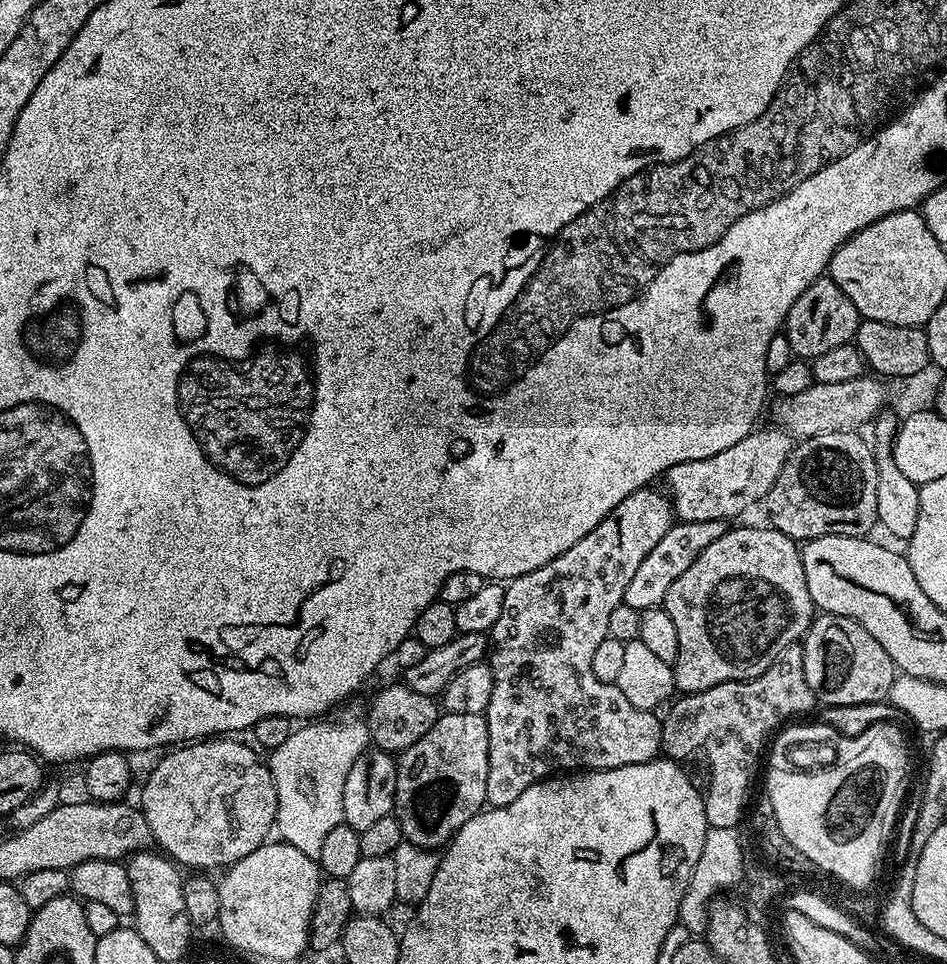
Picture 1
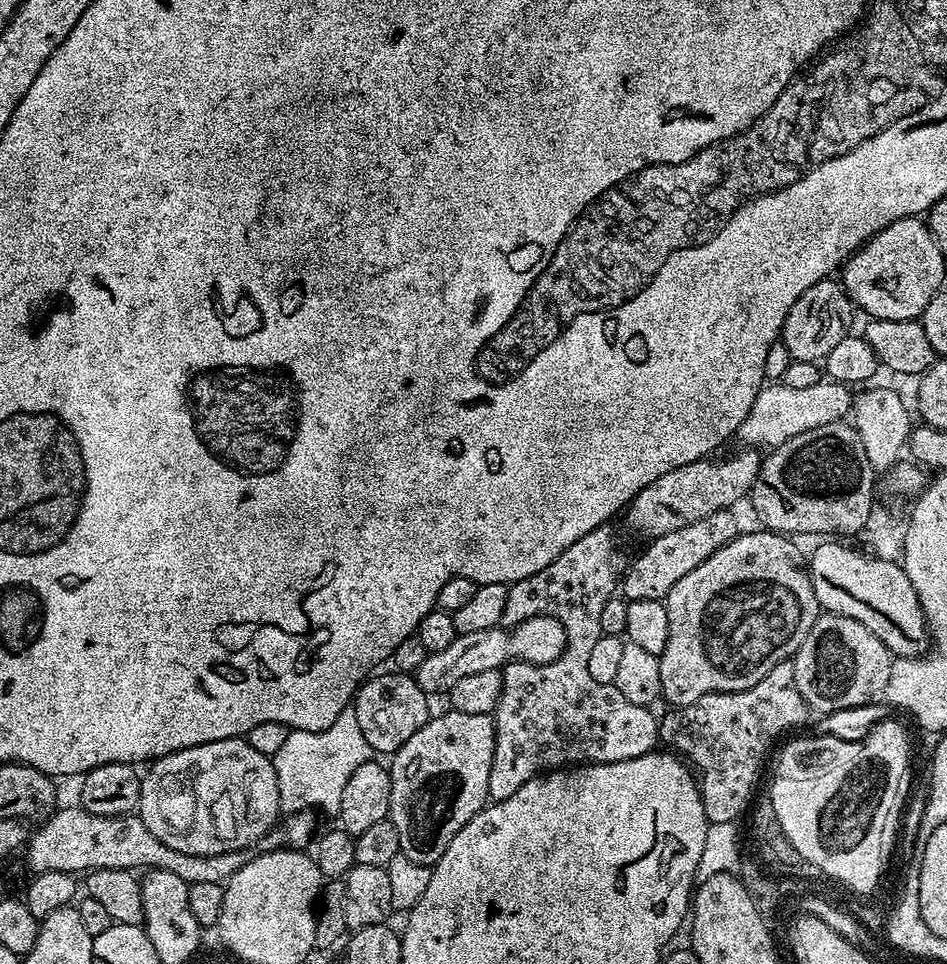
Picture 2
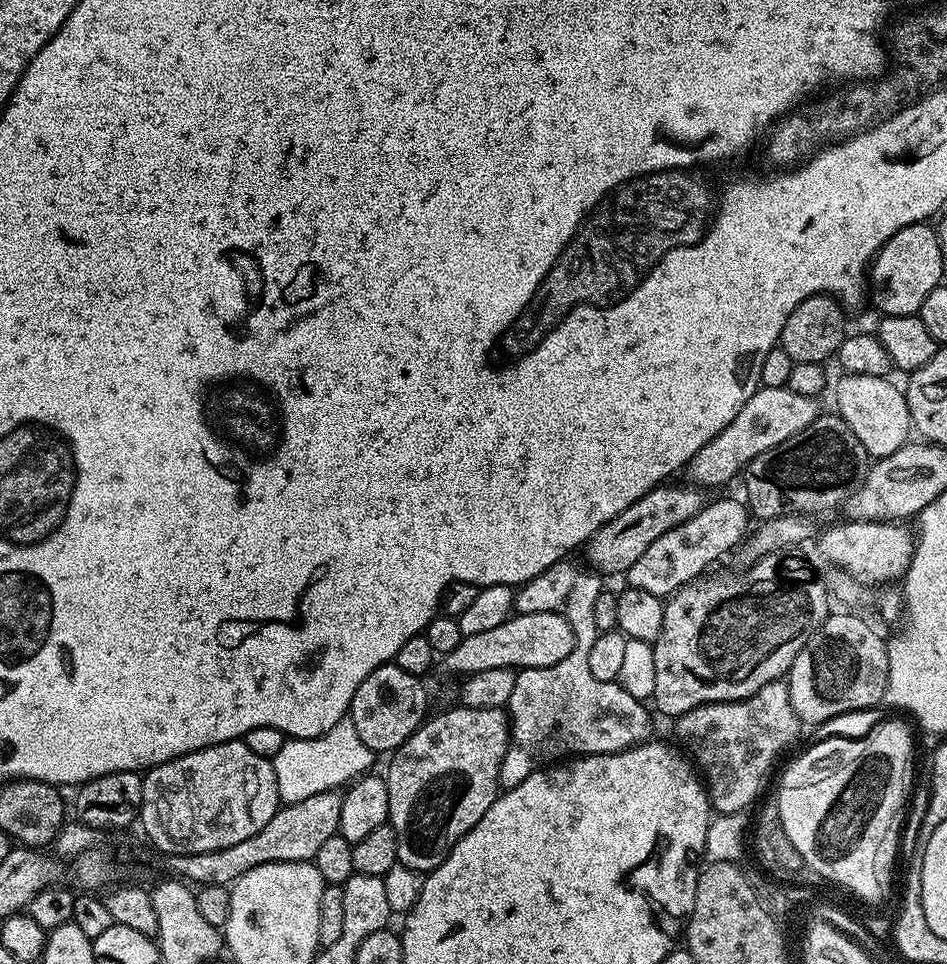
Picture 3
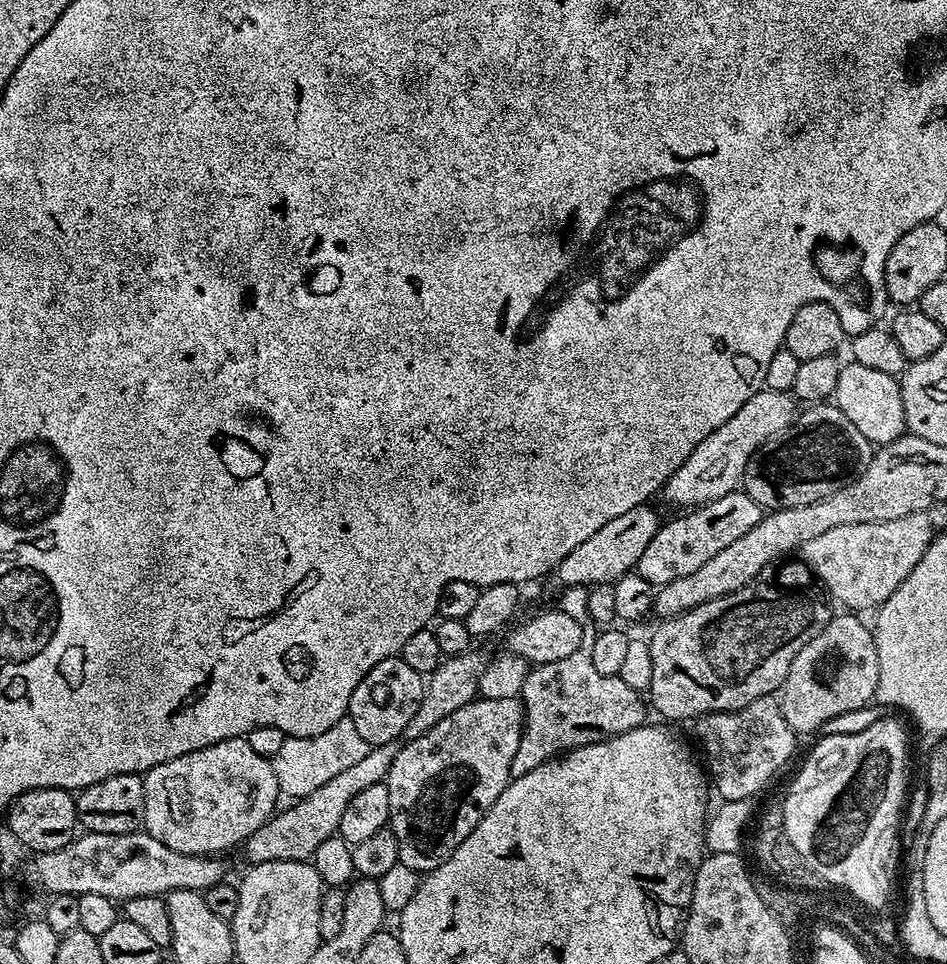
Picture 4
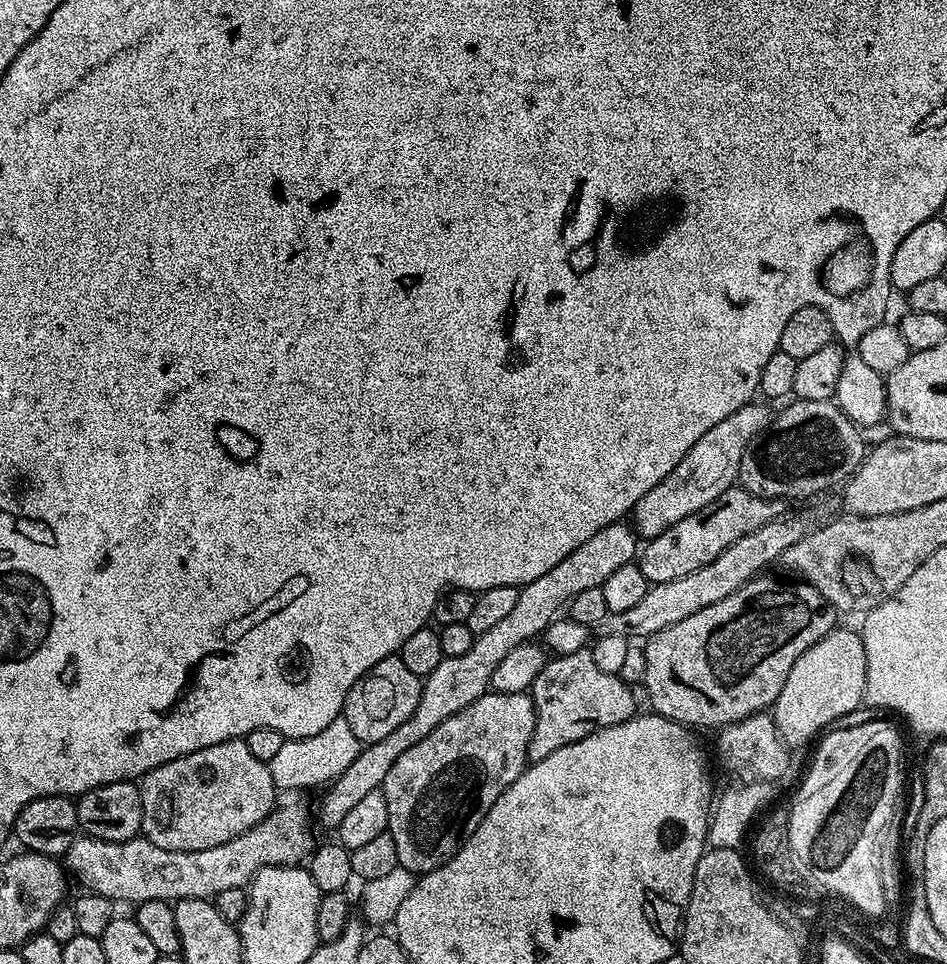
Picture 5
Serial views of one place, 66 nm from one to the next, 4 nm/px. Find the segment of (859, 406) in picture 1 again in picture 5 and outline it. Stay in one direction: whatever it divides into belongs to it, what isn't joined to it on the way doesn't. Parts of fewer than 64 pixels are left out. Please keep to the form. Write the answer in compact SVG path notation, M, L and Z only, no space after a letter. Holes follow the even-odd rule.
M753 402L742 406L742 410L734 410L730 418L722 418L718 426L706 430L706 434L702 434L702 438L690 446L686 458L682 458L682 462L678 462L678 466L670 470L670 474L666 474L666 478L662 478L654 490L650 490L636 503L630 516L636 519L634 527L637 537L645 541L653 540L662 534L662 530L674 526L674 522L682 522L682 518L690 518L690 514L710 506L718 494L737 483L746 446L770 423L769 405L760 403L764 402Z

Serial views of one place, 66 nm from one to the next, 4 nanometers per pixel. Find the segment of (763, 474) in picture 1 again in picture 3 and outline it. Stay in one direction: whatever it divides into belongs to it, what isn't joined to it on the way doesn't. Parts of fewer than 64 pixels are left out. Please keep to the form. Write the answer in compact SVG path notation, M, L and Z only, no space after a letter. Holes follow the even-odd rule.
M665 482L659 488L650 490L638 502L626 506L622 514L610 518L610 522L597 530L586 545L588 551L587 563L595 571L605 577L627 574L630 566L642 558L642 553L647 550L657 538L662 538L666 530L674 530L674 526L682 526L682 522L690 522L698 510L702 510L706 503L705 493L699 487L691 483L672 484L676 482Z

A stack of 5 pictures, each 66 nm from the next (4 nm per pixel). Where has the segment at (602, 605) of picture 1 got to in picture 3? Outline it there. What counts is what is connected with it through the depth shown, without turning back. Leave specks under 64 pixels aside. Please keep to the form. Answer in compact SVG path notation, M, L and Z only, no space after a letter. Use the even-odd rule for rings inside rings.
M565 558L515 589L517 609L548 609L564 615L566 622L573 627L576 645L557 665L546 666L545 669L521 668L516 672L514 690L511 691L506 705L510 725L510 743L500 767L501 789L507 790L518 786L518 782L530 778L530 774L540 771L541 768L553 762L578 756L621 752L627 748L633 748L636 744L643 744L651 737L648 735L652 732L654 716L643 708L642 700L628 694L617 681L602 682L594 678L594 674L590 674L590 650L598 634L594 626L594 602L598 602L598 594L602 591L602 584L600 584L602 576L601 573L589 570L583 563L581 564L575 564L572 558Z

